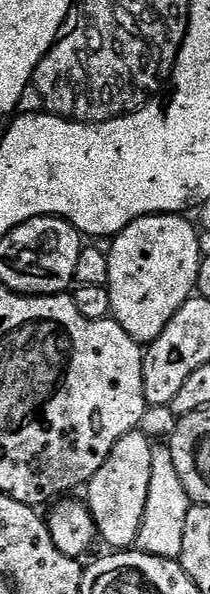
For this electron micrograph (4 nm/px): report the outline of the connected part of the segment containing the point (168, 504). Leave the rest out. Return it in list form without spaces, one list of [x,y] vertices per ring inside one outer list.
[[[152,444],[152,479],[148,482],[148,503],[144,503],[144,519],[140,523],[136,542],[137,552],[156,555],[169,561],[181,558],[184,523],[188,519],[191,504],[188,491],[184,491],[184,483],[180,483],[169,444]]]

